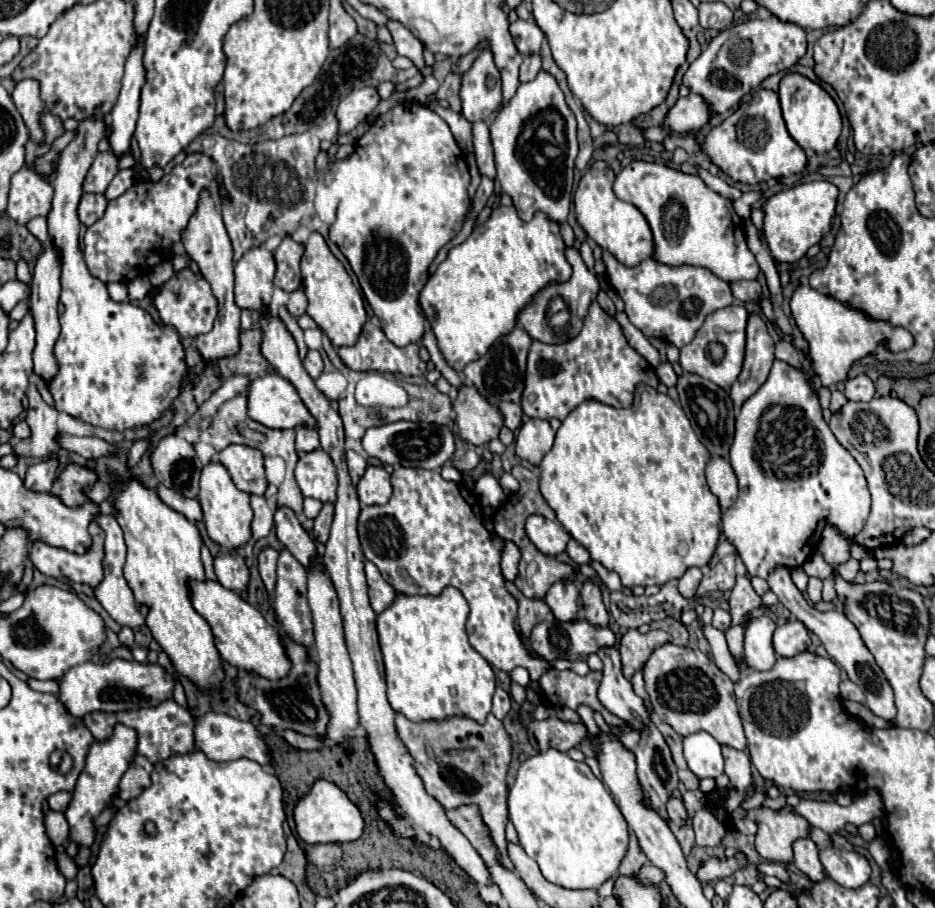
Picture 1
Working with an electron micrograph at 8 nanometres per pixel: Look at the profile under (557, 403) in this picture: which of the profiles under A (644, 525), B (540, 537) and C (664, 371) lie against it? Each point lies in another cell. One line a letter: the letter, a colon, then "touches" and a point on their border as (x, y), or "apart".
A: touches (610, 404)
B: apart
C: touches (656, 375)

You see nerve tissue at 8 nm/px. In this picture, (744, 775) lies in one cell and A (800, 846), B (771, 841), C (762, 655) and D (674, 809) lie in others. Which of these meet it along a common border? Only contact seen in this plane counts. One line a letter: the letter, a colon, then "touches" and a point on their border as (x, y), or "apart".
A: apart
B: apart
C: apart
D: apart

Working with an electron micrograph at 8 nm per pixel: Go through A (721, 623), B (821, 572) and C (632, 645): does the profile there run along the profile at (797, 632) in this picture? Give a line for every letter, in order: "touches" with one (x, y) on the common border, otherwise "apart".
A: apart
B: apart
C: apart

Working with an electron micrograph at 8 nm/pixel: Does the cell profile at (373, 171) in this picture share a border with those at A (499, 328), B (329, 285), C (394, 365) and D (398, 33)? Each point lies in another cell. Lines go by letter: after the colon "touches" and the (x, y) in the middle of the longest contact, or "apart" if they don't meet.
A: touches (419, 301)
B: touches (363, 297)
C: touches (393, 342)
D: apart

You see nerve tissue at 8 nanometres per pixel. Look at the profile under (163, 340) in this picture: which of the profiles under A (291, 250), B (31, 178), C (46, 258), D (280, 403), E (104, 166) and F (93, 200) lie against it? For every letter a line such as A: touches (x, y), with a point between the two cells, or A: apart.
A: apart
B: touches (51, 199)
C: touches (54, 353)
D: apart
E: touches (87, 171)
F: touches (77, 209)

